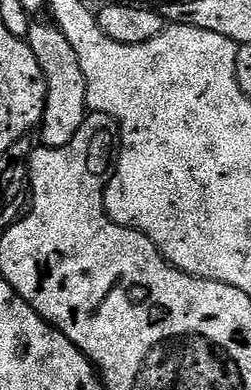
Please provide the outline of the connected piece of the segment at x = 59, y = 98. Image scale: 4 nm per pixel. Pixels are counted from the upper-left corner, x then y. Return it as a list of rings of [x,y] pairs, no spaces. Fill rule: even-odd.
[[[47,20],[29,24],[27,42],[30,51],[34,51],[34,59],[38,59],[38,67],[42,67],[42,75],[46,79],[46,107],[44,117],[38,126],[38,134],[45,146],[57,149],[65,145],[82,127],[90,110],[86,99],[86,75],[82,75],[82,67],[78,63],[78,55],[74,55],[74,47],[62,35],[62,31],[54,23]]]

